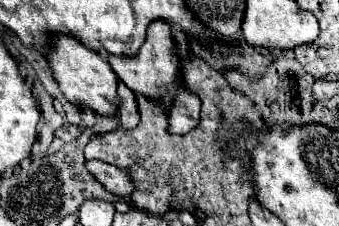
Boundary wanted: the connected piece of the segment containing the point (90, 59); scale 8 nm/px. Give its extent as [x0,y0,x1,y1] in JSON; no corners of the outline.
[47,35,121,115]

